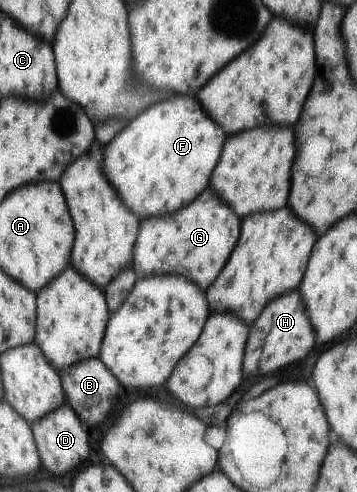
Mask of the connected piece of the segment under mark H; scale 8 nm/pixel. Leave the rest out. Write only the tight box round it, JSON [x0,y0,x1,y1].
[243,290,315,376]

